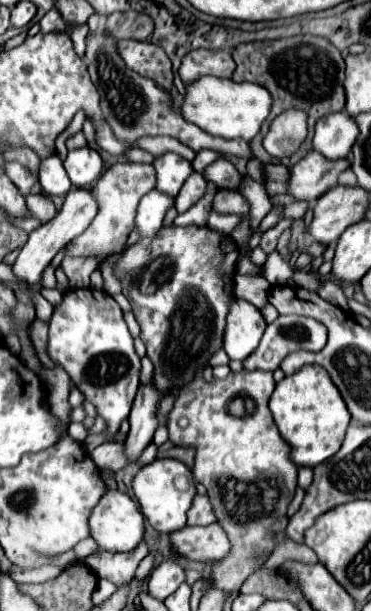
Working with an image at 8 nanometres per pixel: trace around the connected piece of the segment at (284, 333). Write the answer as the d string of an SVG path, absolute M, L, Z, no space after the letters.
M278 316L272 324L268 324L260 346L244 360L244 370L276 370L280 366L280 360L284 360L284 356L288 356L288 352L294 350L312 350L318 352L320 348L324 348L326 344L326 336L328 330L324 328L324 324L312 320L312 318L304 318L304 316Z

